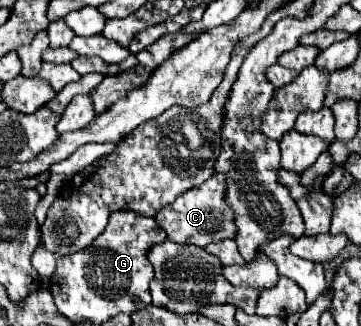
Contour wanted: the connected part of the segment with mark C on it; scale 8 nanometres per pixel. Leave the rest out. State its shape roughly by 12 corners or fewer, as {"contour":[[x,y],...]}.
{"contour":[[225,175],[155,215],[167,239],[207,247],[235,239]]}

